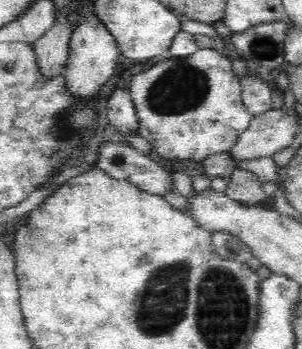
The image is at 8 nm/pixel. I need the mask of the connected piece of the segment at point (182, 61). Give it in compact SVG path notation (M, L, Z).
M211 47L196 49L192 54L186 56L167 57L162 61L156 61L148 70L138 72L138 74L132 76L130 88L128 88L127 91L132 99L132 104L139 120L139 134L153 146L158 155L166 160L192 160L197 163L208 159L210 156L214 156L214 154L231 152L232 148L236 145L236 142L238 142L240 135L242 135L242 132L248 130L253 116L247 111L246 105L243 103L241 95L242 88L242 81L234 71L232 62L230 62L224 54L220 53L220 51L218 52L218 49L215 50L215 47Z

